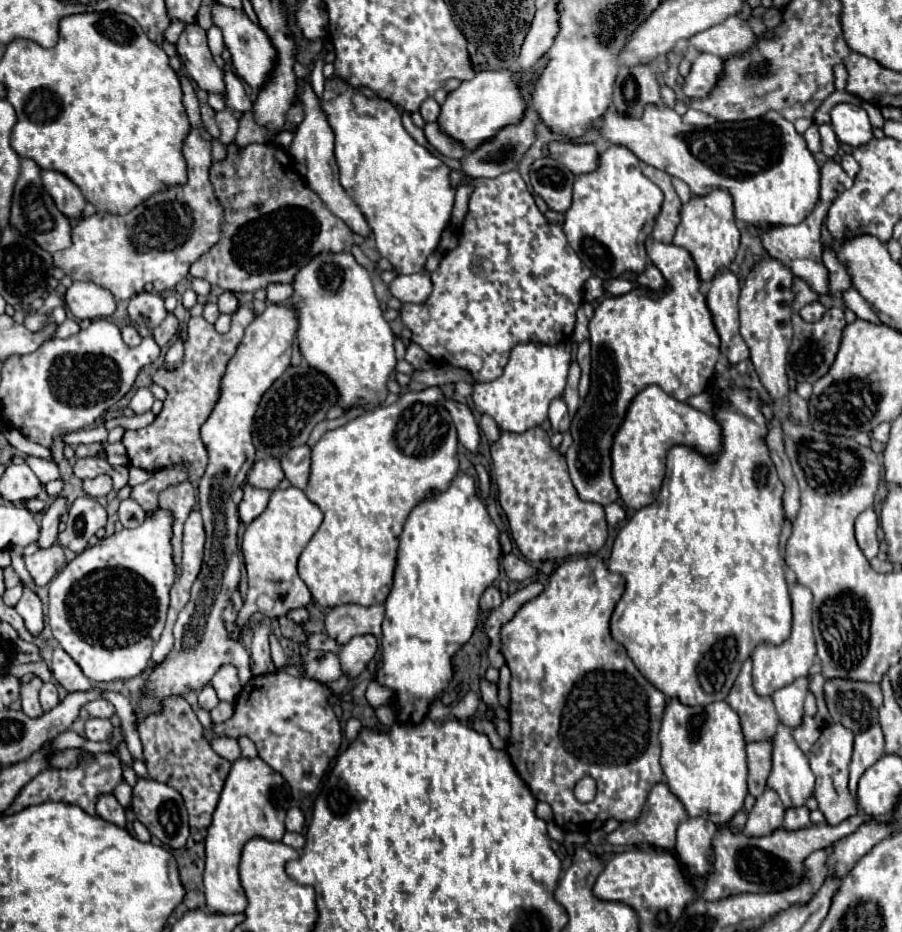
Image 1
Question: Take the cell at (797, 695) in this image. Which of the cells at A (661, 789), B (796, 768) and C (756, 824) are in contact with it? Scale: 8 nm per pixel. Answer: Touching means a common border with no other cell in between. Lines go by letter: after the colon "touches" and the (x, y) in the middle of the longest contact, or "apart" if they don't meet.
A: apart
B: touches (786, 726)
C: apart

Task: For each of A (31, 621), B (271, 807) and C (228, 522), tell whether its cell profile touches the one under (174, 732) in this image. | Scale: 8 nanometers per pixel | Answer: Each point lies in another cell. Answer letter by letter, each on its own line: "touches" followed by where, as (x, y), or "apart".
A: apart
B: touches (219, 796)
C: touches (160, 704)

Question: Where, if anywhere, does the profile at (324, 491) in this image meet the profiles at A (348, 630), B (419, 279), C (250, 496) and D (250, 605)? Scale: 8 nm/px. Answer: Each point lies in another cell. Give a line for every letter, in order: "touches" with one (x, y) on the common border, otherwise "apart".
A: touches (356, 604)
B: apart
C: apart
D: touches (306, 545)

